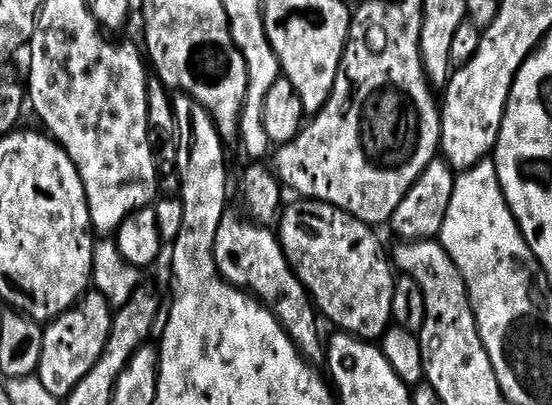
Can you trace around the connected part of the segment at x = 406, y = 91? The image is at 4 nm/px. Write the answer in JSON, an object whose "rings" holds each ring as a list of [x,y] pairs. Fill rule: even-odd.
{"rings":[[[420,17],[413,18],[365,18],[359,24],[349,27],[349,42],[343,52],[343,60],[339,68],[339,76],[335,80],[335,88],[327,100],[327,104],[317,114],[312,115],[311,121],[301,129],[301,135],[295,140],[291,140],[286,146],[280,147],[276,151],[277,162],[275,169],[277,177],[281,179],[282,187],[294,190],[294,195],[305,200],[314,202],[326,202],[351,216],[355,216],[360,222],[366,222],[368,226],[380,227],[380,222],[388,223],[392,219],[395,208],[399,208],[403,196],[411,192],[415,180],[423,176],[423,168],[431,164],[433,159],[438,157],[441,148],[441,107],[439,98],[435,95],[434,87],[429,85],[429,77],[425,74],[425,69],[421,63],[421,49],[419,40],[421,39]]]}

